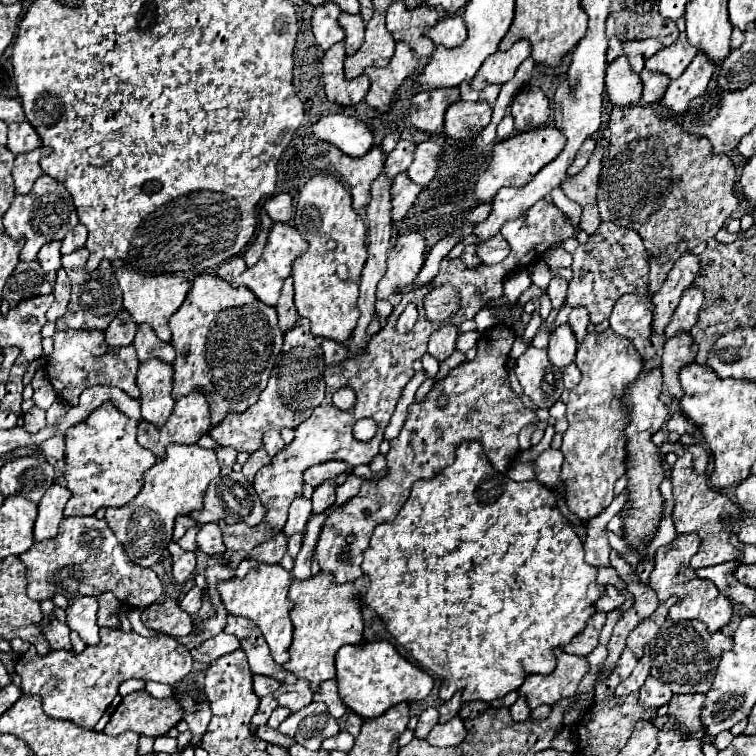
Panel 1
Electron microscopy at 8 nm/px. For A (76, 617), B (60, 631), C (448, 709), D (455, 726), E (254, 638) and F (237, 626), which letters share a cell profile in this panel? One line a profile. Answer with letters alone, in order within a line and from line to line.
A
B
C
D
E F

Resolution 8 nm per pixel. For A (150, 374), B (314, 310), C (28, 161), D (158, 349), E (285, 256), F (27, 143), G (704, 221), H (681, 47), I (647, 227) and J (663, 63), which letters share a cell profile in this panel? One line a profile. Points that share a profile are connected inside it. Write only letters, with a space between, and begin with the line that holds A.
A
B
C
D
E
F
G I
H J

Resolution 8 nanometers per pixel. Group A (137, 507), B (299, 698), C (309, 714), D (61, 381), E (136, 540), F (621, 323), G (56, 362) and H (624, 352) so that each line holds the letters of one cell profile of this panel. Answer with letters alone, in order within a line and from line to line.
A E
B
C
D G
F
H

